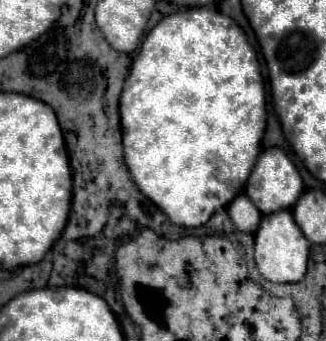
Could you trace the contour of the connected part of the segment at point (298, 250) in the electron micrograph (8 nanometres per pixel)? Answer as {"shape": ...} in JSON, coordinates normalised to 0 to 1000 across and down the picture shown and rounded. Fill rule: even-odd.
{"shape":[[[887,613],[844,619],[828,630],[813,630],[801,642],[801,666],[782,683],[782,771],[794,801],[837,824],[837,830],[911,830],[929,818],[936,789],[942,789],[942,754],[948,754],[948,707],[936,701],[936,689],[923,689],[923,672],[911,666],[911,654],[899,654],[899,625]]]}

